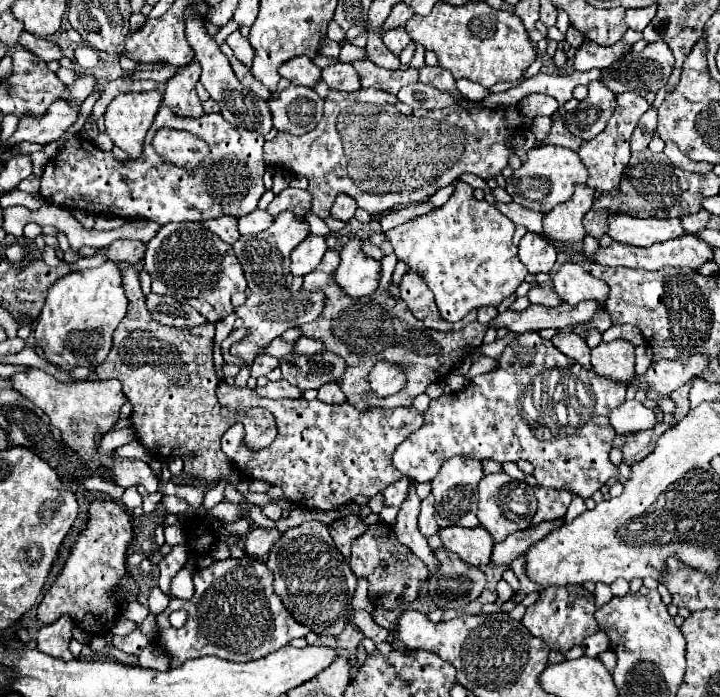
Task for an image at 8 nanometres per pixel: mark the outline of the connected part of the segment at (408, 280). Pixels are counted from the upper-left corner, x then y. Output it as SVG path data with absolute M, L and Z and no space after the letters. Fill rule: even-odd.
M407 271L403 275L403 281L401 281L399 289L401 289L401 299L407 303L409 311L419 321L423 321L423 325L429 327L429 329L437 329L437 331L463 329L463 327L467 327L469 323L473 323L477 319L477 309L473 309L467 313L457 323L449 323L449 321L441 319L441 315L437 311L437 305L435 305L435 299L433 299L433 293L425 287L425 283L413 271Z

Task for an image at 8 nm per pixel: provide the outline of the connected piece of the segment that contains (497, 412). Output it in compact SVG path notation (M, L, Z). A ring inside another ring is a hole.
M537 331L519 335L505 347L499 357L501 367L489 375L479 375L469 385L453 395L433 399L419 431L409 435L393 453L393 467L415 481L431 481L445 459L461 455L469 459L495 459L519 461L525 459L535 467L535 479L543 487L569 489L579 497L591 497L611 477L619 477L617 465L611 463L609 453L613 449L615 429L609 423L609 413L625 401L625 387L583 369L579 363L563 355L551 341L539 337Z

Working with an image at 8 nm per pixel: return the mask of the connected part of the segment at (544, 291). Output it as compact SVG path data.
M535 285L527 293L527 299L531 303L539 303L539 305L545 305L545 307L557 307L557 305L561 305L561 299L557 299L555 291L551 287L541 287L541 285Z

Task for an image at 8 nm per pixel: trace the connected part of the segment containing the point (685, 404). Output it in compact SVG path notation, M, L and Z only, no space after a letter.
M687 385L681 387L681 391L677 391L677 395L673 395L673 401L677 403L677 409L675 409L675 419L683 419L685 413L689 411L689 391L687 391Z

